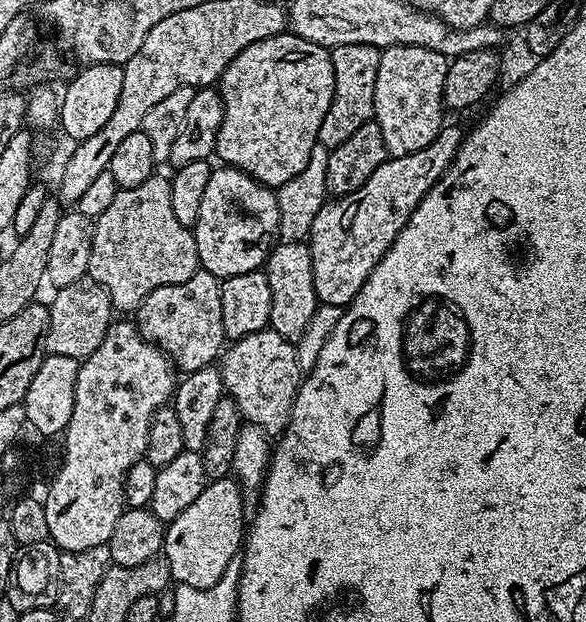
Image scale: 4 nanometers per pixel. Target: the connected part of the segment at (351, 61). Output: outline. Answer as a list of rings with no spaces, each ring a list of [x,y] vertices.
[[[347,43],[343,47],[331,50],[331,67],[335,71],[335,95],[331,99],[331,107],[327,107],[327,115],[323,115],[323,123],[319,123],[318,142],[326,149],[339,147],[354,131],[359,131],[363,123],[373,120],[375,107],[375,75],[379,75],[379,59],[381,50],[374,45],[363,43]]]

